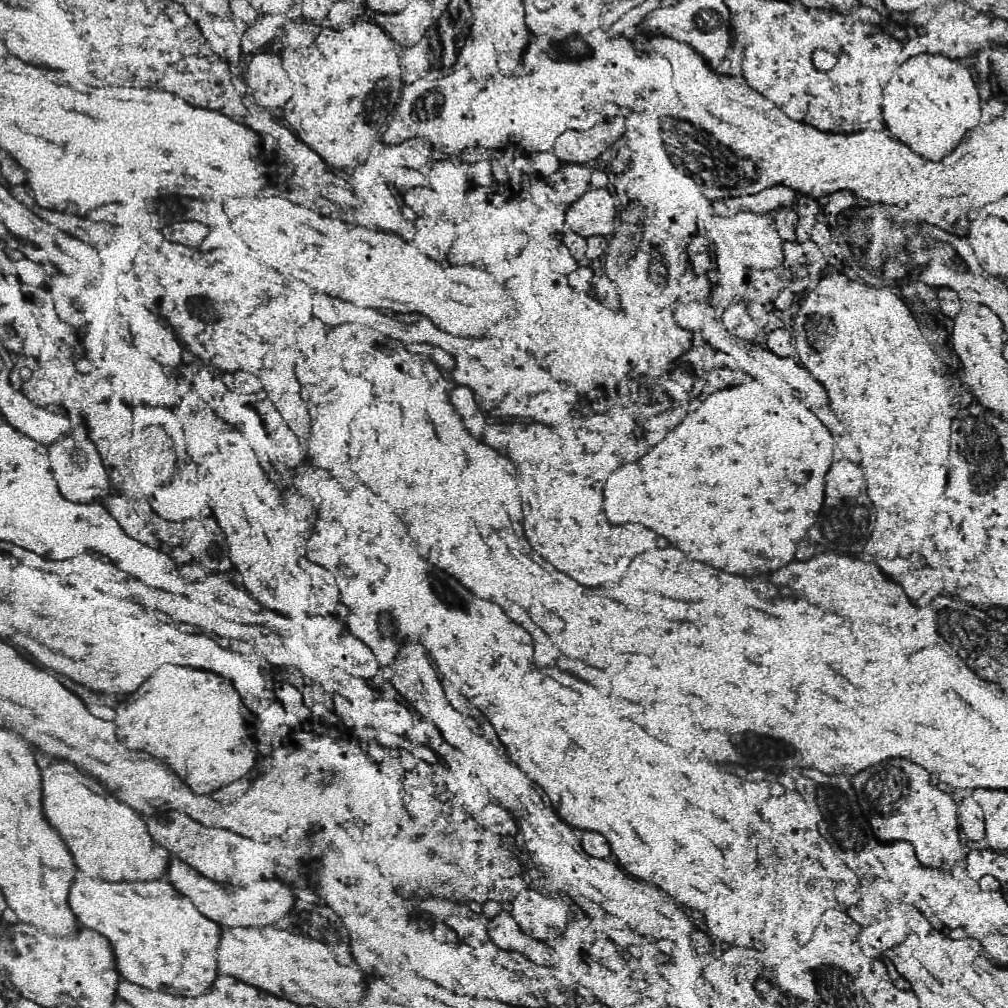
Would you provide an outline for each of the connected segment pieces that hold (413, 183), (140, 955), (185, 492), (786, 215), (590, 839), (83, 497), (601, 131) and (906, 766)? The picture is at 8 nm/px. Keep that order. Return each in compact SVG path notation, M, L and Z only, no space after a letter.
M400 168L396 172L396 186L402 188L402 190L410 190L410 188L416 188L416 186L426 186L426 178L418 170Z
M78 874L68 890L68 906L80 924L108 938L116 972L124 980L144 986L148 990L162 990L178 996L198 996L212 984L216 976L214 952L220 928L214 922L206 920L194 908L194 904L186 896L178 894L166 880L158 878L144 882L108 882L102 878L86 878Z
M138 406L134 408L134 438L132 438L132 476L140 492L150 500L152 510L164 520L200 518L206 506L206 496L198 488L198 466L186 452L184 426L170 408Z
M780 208L774 216L774 222L776 222L776 228L778 228L778 234L784 242L794 242L794 228L798 224L800 216L796 214L796 210L792 208Z
M586 832L586 836L582 838L582 850L588 854L588 856L594 856L594 858L606 858L610 854L610 846L606 842L606 838L598 832Z
M76 426L70 436L58 438L50 448L50 466L60 494L70 502L100 502L110 494L112 482L102 466L94 444L90 442L84 428Z
M618 116L608 120L608 124L598 122L590 132L564 132L554 142L552 154L558 156L560 162L576 162L586 164L588 160L600 156L606 148L611 147L626 130L626 118Z
M894 758L880 762L852 778L856 802L862 818L868 822L874 838L884 844L908 842L916 850L916 858L922 866L950 872L952 866L962 862L960 846L960 822L958 806L950 794L930 786L928 774L918 764L906 758Z

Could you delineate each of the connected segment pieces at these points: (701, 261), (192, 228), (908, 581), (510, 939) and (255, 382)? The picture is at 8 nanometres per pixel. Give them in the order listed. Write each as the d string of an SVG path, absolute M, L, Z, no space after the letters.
M702 252L702 254L692 254L692 256L690 256L690 264L692 264L692 270L694 270L696 274L704 274L704 272L710 268L710 258L708 258L706 252Z
M180 222L180 224L174 226L174 232L170 234L170 240L186 244L186 246L192 246L192 248L198 248L206 240L208 234L210 234L210 228L206 224Z
M924 566L920 570L912 570L906 576L900 576L898 582L910 600L918 600L932 584L932 568Z
M502 910L498 912L490 924L488 924L488 936L494 944L498 944L498 948L506 948L510 952L520 952L524 948L524 944L528 942L524 932L518 928L516 920L510 916L510 912Z
M238 370L234 376L236 376L236 380L238 380L238 390L240 390L242 394L254 394L254 392L258 392L258 390L262 388L262 382L260 382L254 374L250 374L250 372Z

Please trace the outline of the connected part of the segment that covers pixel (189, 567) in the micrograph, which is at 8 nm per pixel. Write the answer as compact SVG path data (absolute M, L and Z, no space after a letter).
M184 564L184 566L180 566L178 572L182 572L182 576L190 582L204 582L206 580L206 574L200 564Z

